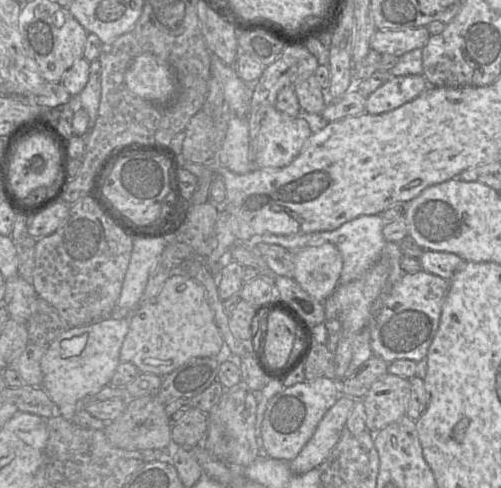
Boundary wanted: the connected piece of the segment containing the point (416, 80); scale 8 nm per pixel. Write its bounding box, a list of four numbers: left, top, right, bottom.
[366,75,428,114]

